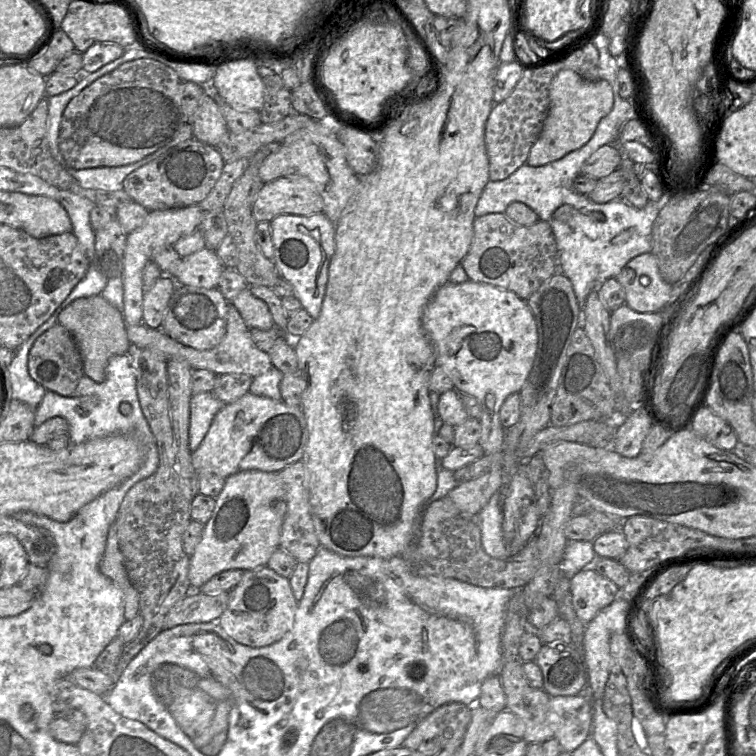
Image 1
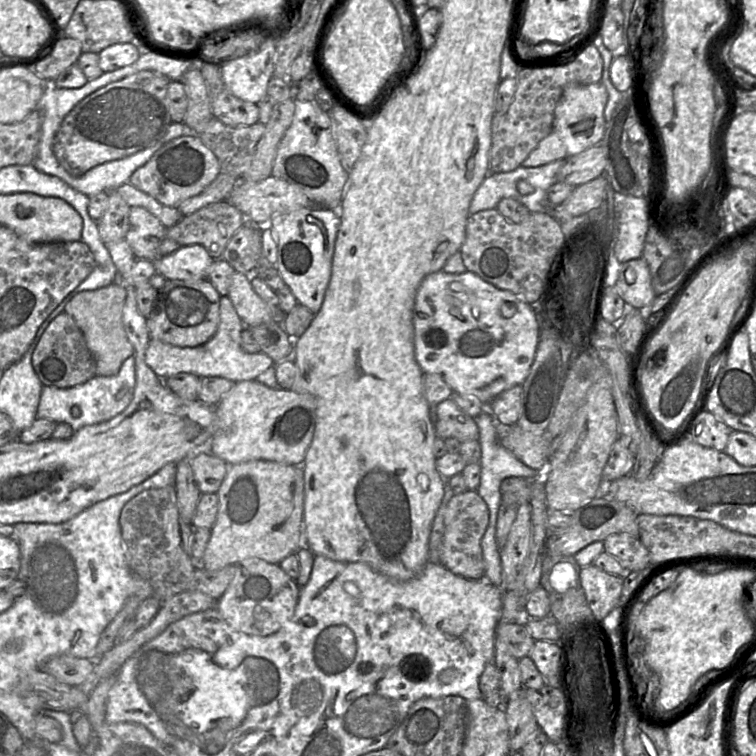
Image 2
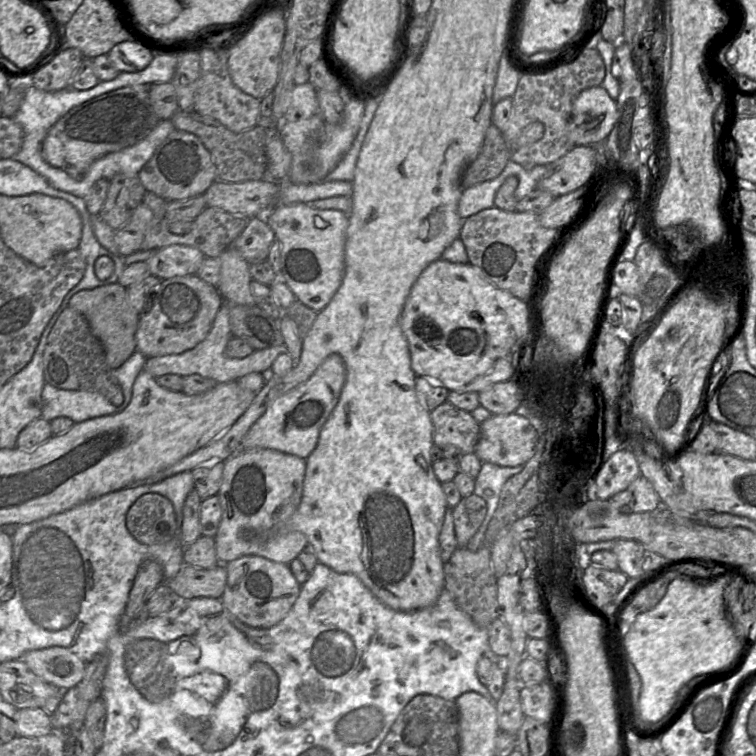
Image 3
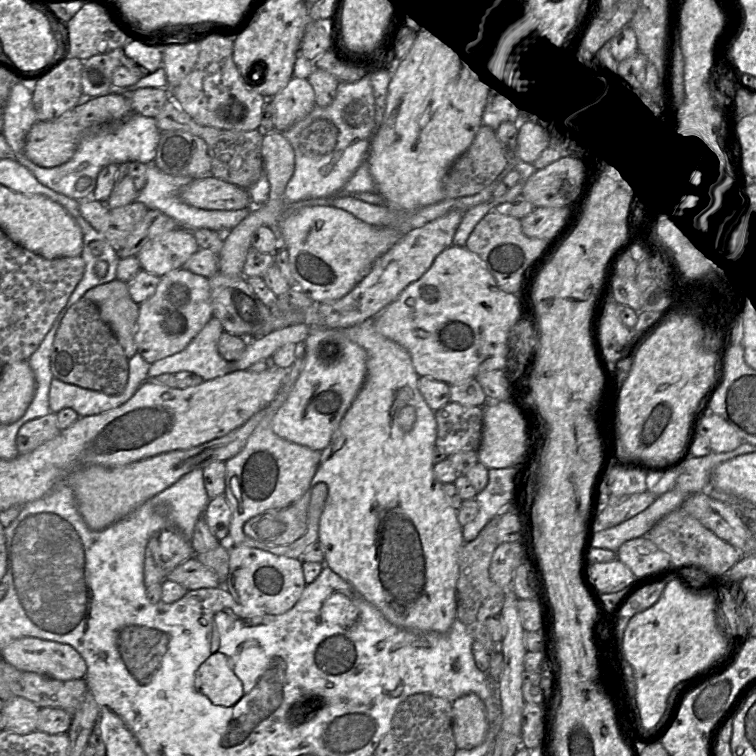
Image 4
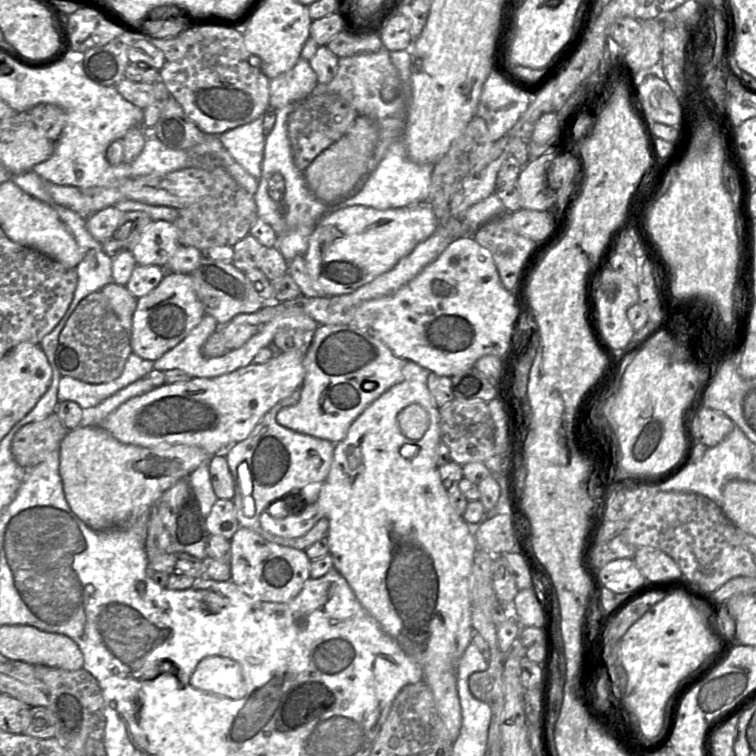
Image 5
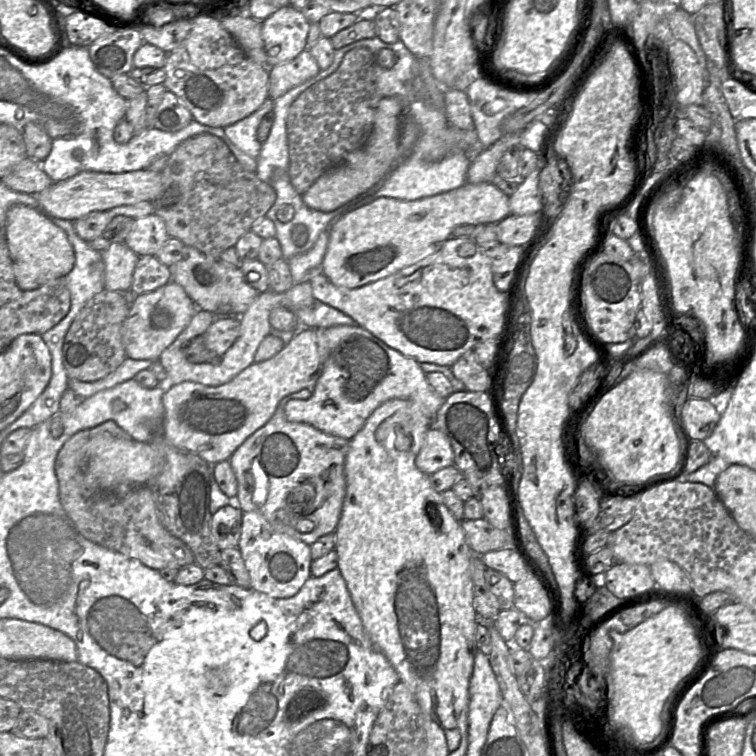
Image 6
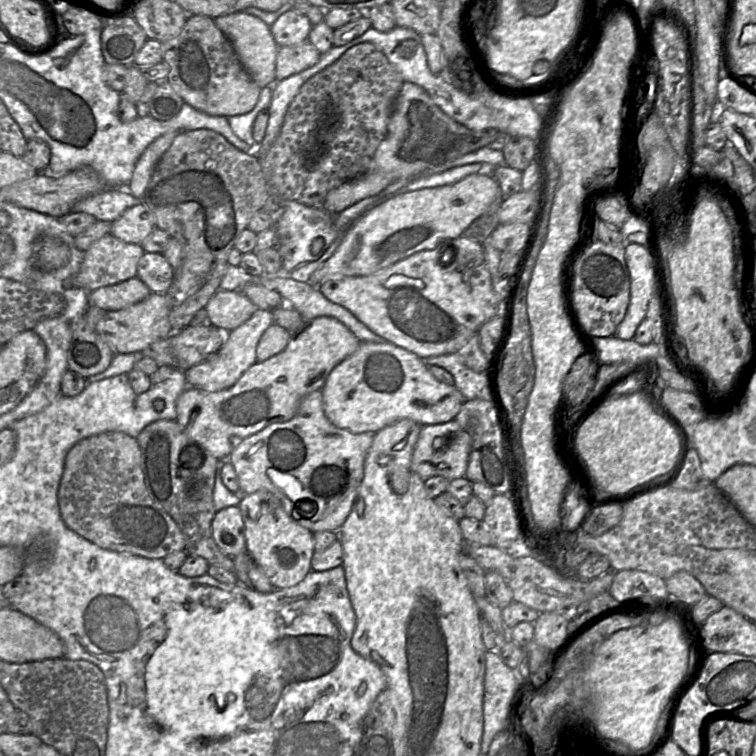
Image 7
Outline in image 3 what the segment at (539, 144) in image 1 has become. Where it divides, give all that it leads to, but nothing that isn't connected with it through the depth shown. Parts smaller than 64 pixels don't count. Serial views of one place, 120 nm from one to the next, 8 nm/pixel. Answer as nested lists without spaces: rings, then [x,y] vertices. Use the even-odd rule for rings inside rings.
[[[602,86],[590,87],[572,103],[570,140],[574,145],[602,145],[617,121],[617,103]]]

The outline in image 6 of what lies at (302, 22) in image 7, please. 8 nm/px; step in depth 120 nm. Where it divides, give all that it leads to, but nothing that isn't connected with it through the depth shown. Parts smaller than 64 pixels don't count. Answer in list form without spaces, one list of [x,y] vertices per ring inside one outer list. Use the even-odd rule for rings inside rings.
[[[284,6],[262,22],[262,39],[269,67],[295,59],[306,50],[310,23],[302,11]]]

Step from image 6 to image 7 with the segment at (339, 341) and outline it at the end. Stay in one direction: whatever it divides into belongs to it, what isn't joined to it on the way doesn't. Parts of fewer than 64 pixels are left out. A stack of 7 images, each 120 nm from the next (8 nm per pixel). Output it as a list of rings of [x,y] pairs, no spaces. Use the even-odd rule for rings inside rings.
[[[361,342],[352,355],[333,368],[321,392],[324,413],[329,421],[353,434],[376,433],[402,419],[410,419],[420,425],[446,423],[456,417],[465,402],[462,393],[454,385],[436,379],[419,356],[389,342]]]

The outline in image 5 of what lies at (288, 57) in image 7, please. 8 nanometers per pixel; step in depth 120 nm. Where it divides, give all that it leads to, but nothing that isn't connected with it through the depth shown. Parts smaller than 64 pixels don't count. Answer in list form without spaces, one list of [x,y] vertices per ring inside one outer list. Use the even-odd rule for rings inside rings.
[[[300,58],[289,71],[270,80],[269,105],[280,109],[304,100],[310,96],[317,84],[317,76],[310,62]]]

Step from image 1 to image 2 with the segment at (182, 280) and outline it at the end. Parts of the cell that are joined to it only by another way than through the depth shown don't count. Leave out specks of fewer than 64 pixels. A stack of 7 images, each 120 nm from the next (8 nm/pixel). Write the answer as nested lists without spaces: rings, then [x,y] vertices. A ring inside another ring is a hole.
[[[202,245],[182,246],[154,262],[157,273],[166,280],[207,279],[214,259]]]

